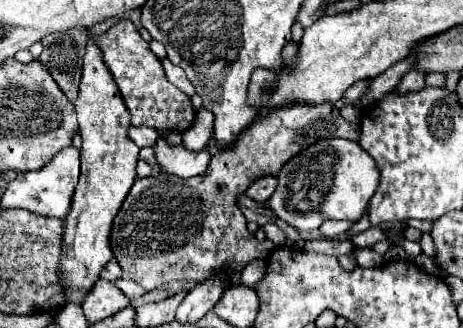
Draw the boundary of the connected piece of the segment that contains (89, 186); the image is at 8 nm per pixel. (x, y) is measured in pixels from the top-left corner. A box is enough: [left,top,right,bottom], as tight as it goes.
[61,36,139,304]

